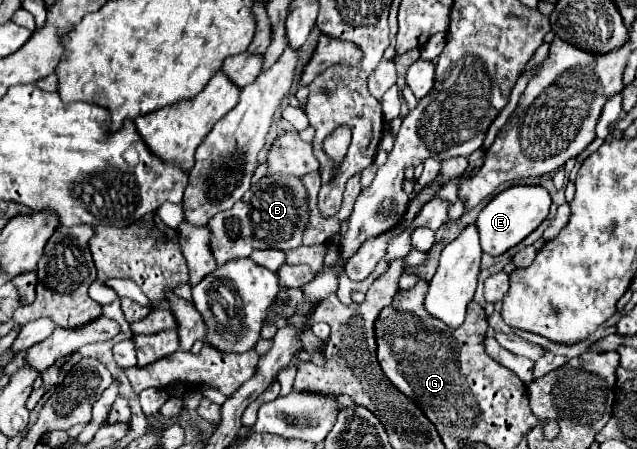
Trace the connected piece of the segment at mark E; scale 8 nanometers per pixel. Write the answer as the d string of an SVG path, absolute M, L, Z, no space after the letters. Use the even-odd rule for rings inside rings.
M516 185L502 193L498 193L478 215L476 227L480 233L482 253L502 255L510 247L518 245L524 237L528 237L548 215L552 199L548 191L540 185Z

